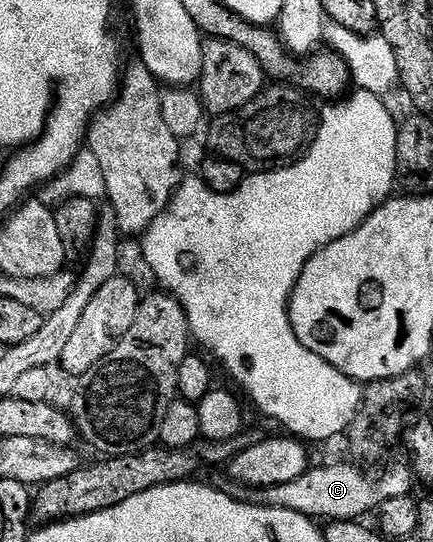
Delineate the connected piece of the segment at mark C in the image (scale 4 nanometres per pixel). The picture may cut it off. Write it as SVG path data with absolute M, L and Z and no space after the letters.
M406 464L395 465L387 469L374 481L362 473L360 466L351 465L323 465L312 467L307 470L301 479L293 479L293 483L281 483L268 489L248 489L238 483L230 486L229 492L232 497L241 501L250 502L252 505L268 505L277 511L297 511L301 515L312 519L327 517L332 521L353 521L363 519L367 512L378 510L381 502L390 497L406 497L412 492L411 481L413 473Z

